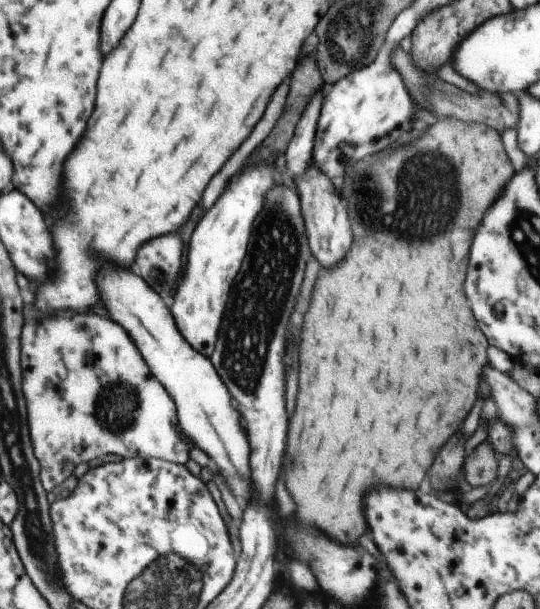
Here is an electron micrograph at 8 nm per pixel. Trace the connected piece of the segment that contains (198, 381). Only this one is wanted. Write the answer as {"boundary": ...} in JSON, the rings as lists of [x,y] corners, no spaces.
{"boundary":[[[100,267],[96,279],[100,299],[108,309],[110,319],[126,329],[152,375],[166,387],[168,395],[172,395],[178,411],[178,423],[184,435],[190,437],[190,441],[218,465],[232,493],[248,501],[252,495],[248,439],[240,427],[240,415],[232,407],[232,397],[210,359],[194,351],[182,339],[166,303],[160,295],[156,295],[156,291],[150,289],[142,277],[124,267]]]}

